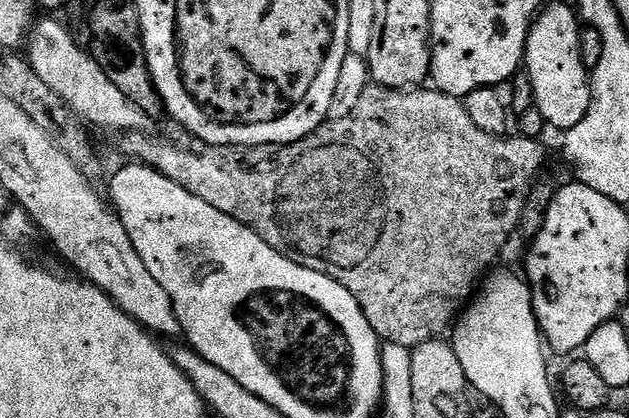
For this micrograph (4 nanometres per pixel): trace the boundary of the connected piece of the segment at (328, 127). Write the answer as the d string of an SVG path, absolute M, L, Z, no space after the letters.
M369 84L350 116L342 116L342 120L333 122L327 121L310 136L292 142L289 146L209 146L200 148L195 154L192 150L179 150L168 142L159 142L152 136L148 132L125 133L121 137L124 139L120 142L120 150L132 157L129 159L174 180L174 184L198 196L198 200L206 200L206 204L218 208L218 212L226 212L226 216L238 220L238 224L262 236L262 240L266 240L270 248L274 248L294 264L322 272L342 284L342 288L346 288L346 292L350 292L354 300L358 300L370 328L374 328L381 340L409 348L439 339L443 335L440 333L444 329L447 331L457 321L458 315L477 293L482 279L495 267L492 265L497 265L502 244L506 244L506 240L517 233L523 205L527 203L532 188L537 185L536 177L544 166L543 141L521 136L490 136L490 132L482 132L482 128L470 121L470 115L466 113L461 99L452 98L435 88L391 90L385 86Z

